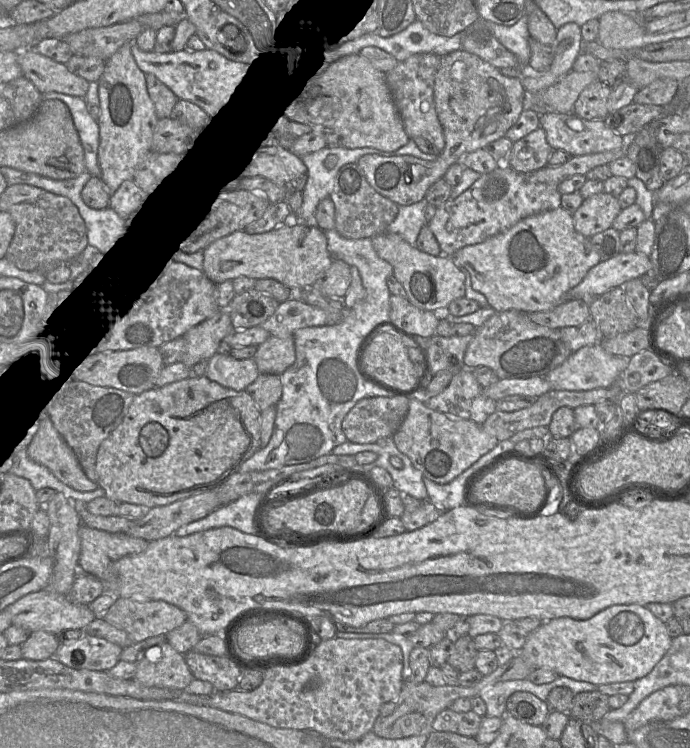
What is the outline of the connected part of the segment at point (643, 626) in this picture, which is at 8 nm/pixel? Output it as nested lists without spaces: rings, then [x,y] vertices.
[[[615,604],[584,620],[563,616],[542,621],[528,634],[520,653],[531,670],[545,668],[559,676],[601,685],[646,676],[671,643],[665,622],[644,605]]]

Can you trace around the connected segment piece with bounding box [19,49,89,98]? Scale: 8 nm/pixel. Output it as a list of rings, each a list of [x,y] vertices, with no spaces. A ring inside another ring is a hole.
[[[34,49],[19,52],[23,76],[43,93],[57,92],[85,98],[89,82],[70,72],[65,64],[58,63]]]

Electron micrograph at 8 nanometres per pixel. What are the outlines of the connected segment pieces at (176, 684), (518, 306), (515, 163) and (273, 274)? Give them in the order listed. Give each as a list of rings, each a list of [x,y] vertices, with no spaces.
[[[167,641],[148,649],[135,664],[133,679],[145,686],[184,691],[194,679],[184,654],[176,651]]]
[[[561,205],[557,208],[528,216],[504,232],[483,242],[465,246],[454,255],[460,269],[466,268],[474,290],[482,293],[496,311],[517,310],[525,313],[551,310],[568,300],[568,292],[577,286],[588,271],[600,261],[600,255],[590,238],[578,233],[572,214]]]
[[[539,126],[536,130],[514,142],[508,157],[505,161],[500,163],[507,163],[515,171],[523,174],[528,174],[532,171],[547,166],[552,151],[553,149],[547,142],[544,129]]]
[[[292,222],[278,226],[275,229],[260,234],[248,234],[246,231],[236,231],[209,245],[204,251],[203,272],[215,284],[233,280],[240,276],[254,279],[273,278],[291,288],[294,292],[302,292],[311,288],[331,265],[334,257],[328,250],[325,232],[315,225],[304,222]]]

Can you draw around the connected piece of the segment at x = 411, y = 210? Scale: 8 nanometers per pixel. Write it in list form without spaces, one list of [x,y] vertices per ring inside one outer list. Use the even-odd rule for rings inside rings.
[[[423,199],[408,206],[399,206],[397,217],[388,226],[387,232],[398,234],[410,245],[416,246],[422,227],[428,224],[424,216],[427,204],[427,200]]]

